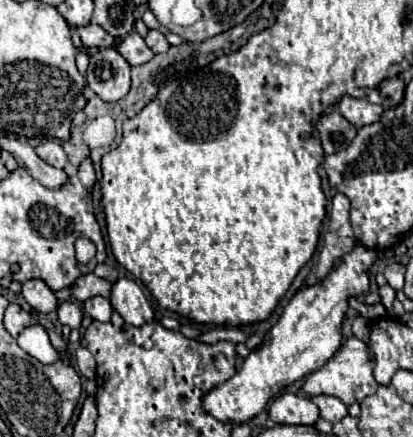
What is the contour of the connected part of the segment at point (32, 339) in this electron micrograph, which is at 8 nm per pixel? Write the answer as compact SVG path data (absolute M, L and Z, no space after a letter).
M42 324L26 326L16 340L24 352L34 356L36 360L42 360L44 364L52 364L54 360L58 360L58 352L52 348L46 328Z

